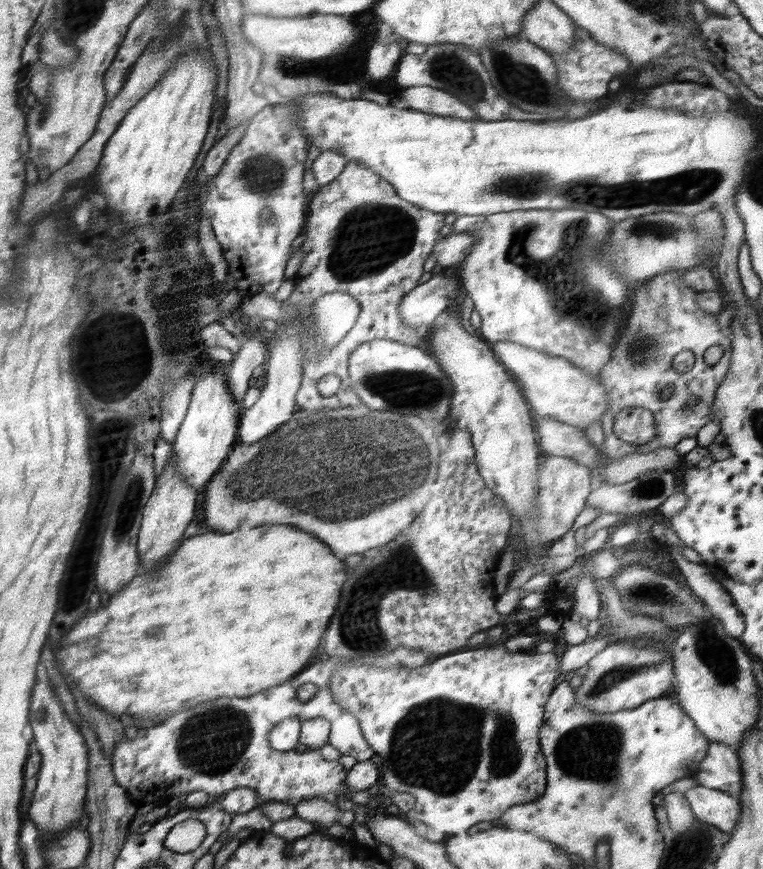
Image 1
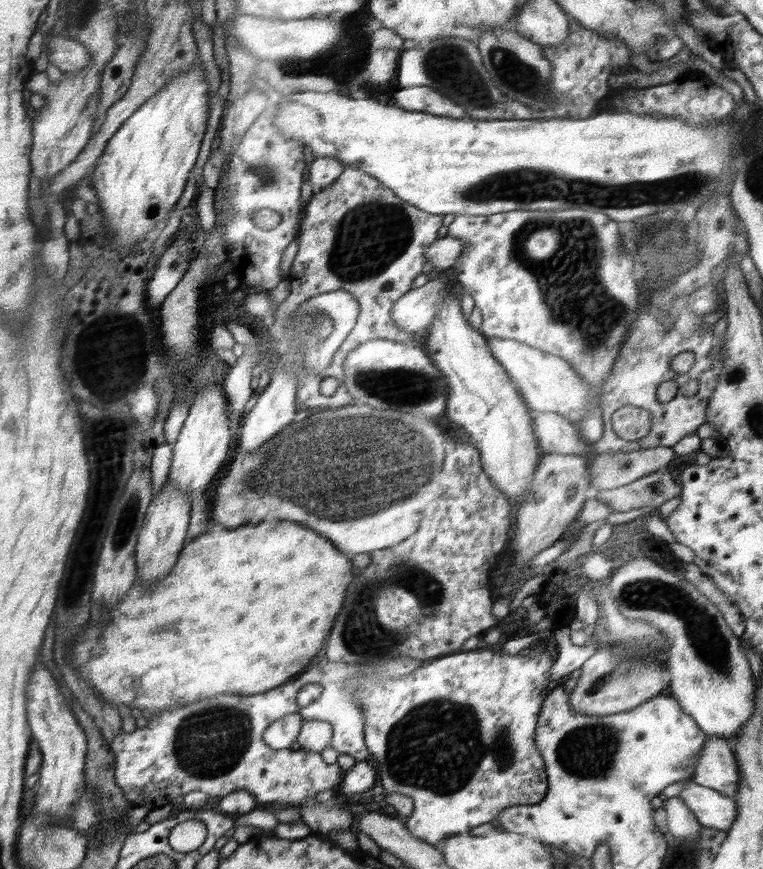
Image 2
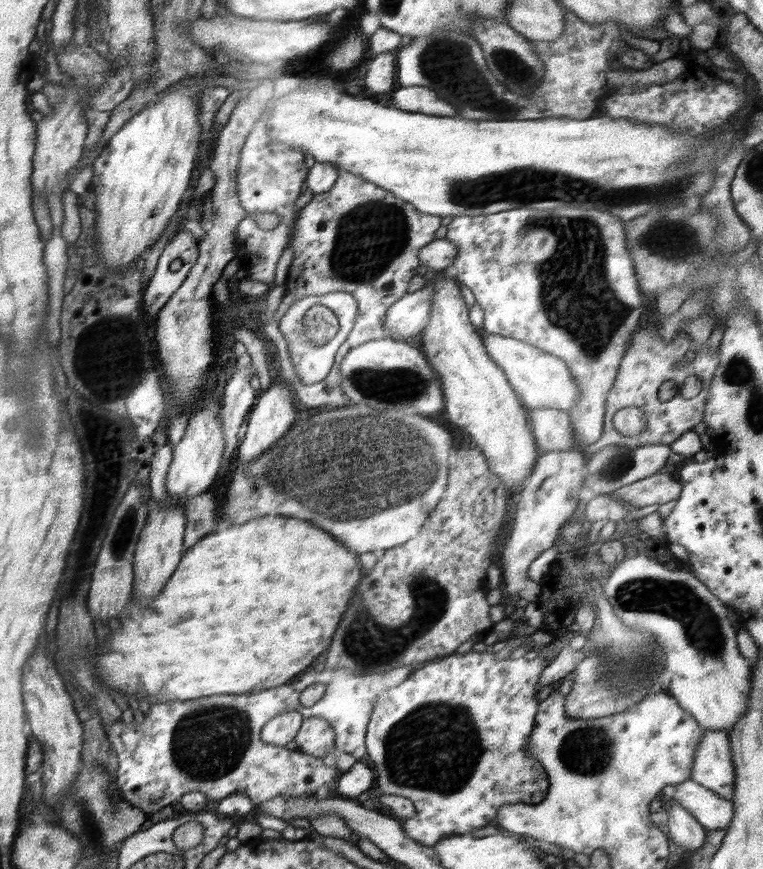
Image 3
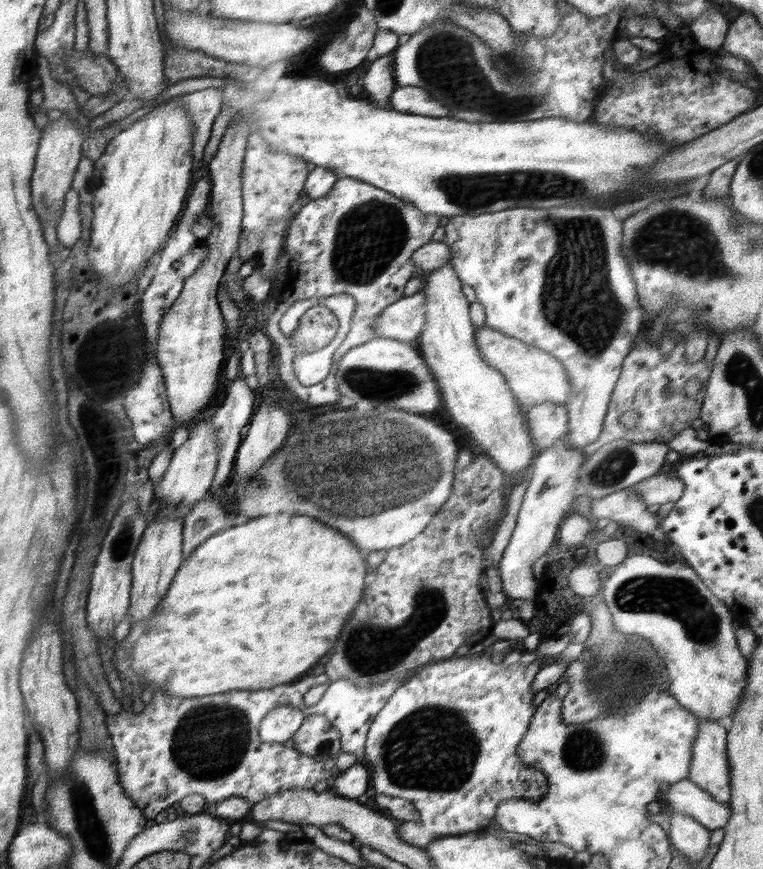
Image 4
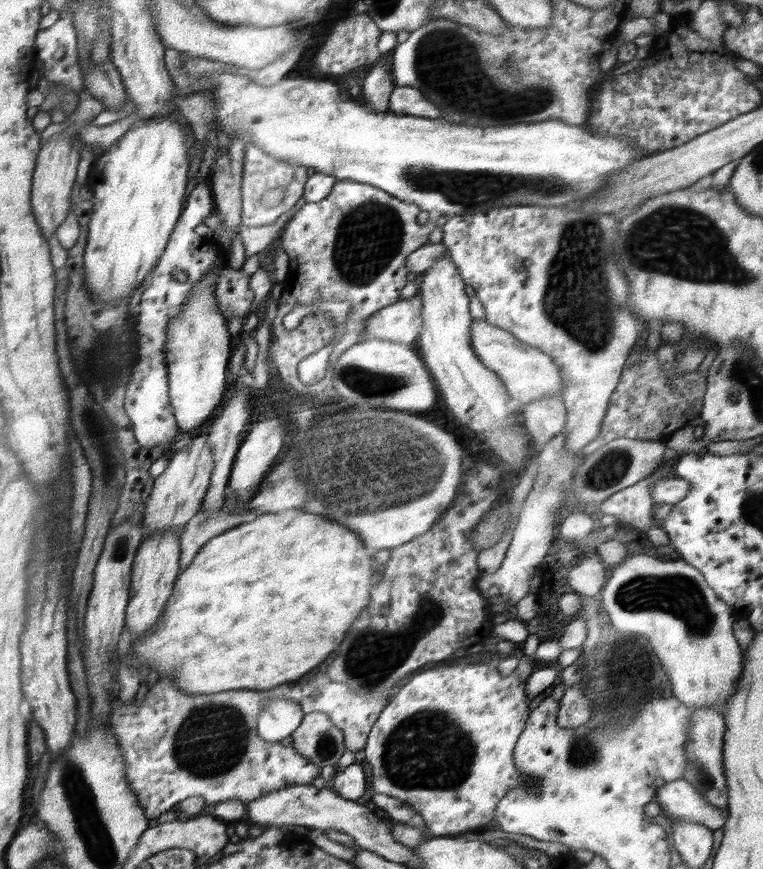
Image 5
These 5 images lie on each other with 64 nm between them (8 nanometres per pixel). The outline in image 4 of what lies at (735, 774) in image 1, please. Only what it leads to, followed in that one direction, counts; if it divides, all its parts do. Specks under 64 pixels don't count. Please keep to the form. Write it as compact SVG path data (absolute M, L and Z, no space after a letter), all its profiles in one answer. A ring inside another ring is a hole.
M699 720L697 736L691 744L691 762L689 762L689 774L687 780L691 780L699 790L711 796L713 802L729 804L729 764L727 764L727 732L719 722L713 720Z

